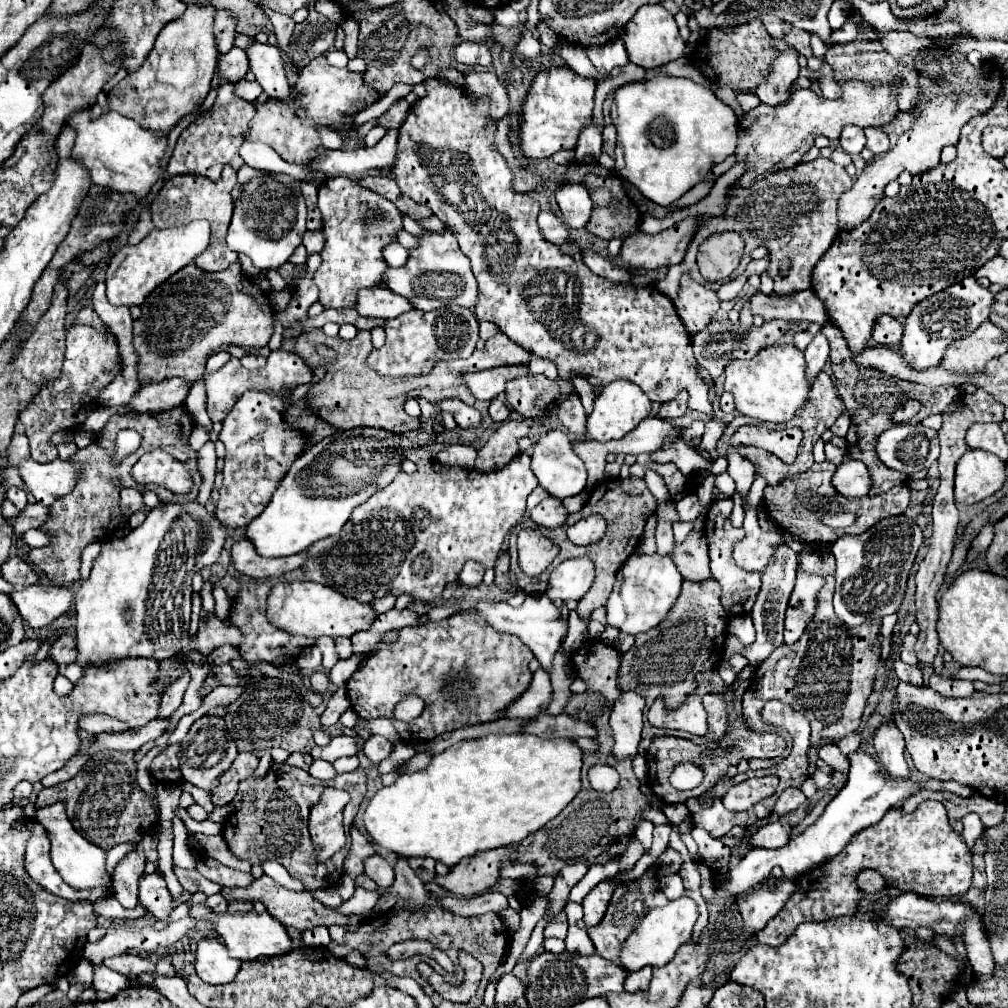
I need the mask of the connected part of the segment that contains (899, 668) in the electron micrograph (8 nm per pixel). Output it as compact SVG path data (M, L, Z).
M894 660L892 664L896 676L902 680L902 682L908 682L908 684L914 684L914 686L922 686L922 670L918 666L910 666L906 664L904 660Z

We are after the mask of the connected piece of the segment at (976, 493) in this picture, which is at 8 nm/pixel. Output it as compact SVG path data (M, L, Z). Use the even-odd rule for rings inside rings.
M968 450L956 466L956 502L976 504L1002 488L1004 462L982 450Z

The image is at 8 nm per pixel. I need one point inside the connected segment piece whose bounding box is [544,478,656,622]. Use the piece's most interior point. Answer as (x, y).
(626, 504)

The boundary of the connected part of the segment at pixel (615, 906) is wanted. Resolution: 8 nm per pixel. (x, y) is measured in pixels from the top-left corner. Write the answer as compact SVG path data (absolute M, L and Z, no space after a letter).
M668 848L668 850L662 854L662 858L652 866L650 874L646 874L646 878L642 878L642 882L630 882L630 884L626 884L626 886L616 888L616 892L614 892L614 896L612 896L612 900L610 900L610 904L608 904L608 910L606 910L606 914L604 914L604 918L602 918L602 922L600 922L598 926L587 928L583 920L577 922L578 927L588 929L588 936L590 936L590 940L594 942L596 952L598 952L602 958L606 958L606 960L610 960L610 962L614 962L614 964L620 962L622 944L624 944L626 938L632 934L632 930L642 922L642 918L644 918L652 908L668 904L668 898L666 898L666 896L660 892L660 888L658 888L658 880L660 880L664 874L678 872L680 866L682 866L680 854L678 854L676 850L672 850L672 848Z

